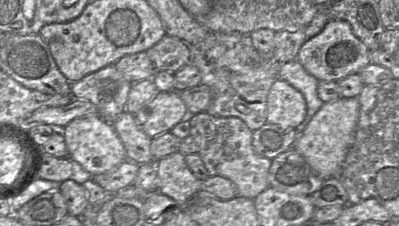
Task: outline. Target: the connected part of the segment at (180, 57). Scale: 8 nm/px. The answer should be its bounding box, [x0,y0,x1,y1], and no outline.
[146,34,190,73]

